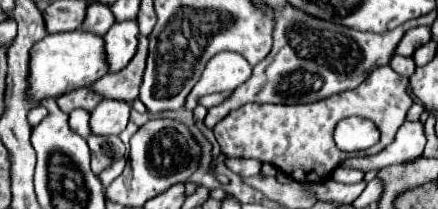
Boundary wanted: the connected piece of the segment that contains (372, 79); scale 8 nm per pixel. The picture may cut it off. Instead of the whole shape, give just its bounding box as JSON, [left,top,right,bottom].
[214,54,416,182]

